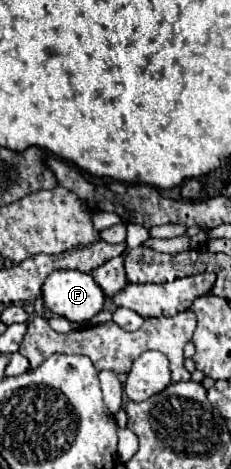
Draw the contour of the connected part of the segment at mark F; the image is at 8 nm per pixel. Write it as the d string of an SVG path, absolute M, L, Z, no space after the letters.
M56 270L42 286L44 304L70 322L88 322L104 308L104 292L86 272Z

